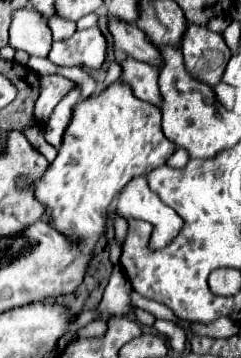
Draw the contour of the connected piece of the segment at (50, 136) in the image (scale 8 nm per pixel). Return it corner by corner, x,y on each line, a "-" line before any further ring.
75,84
74,88
65,96
59,105
53,109
49,123
45,125
45,139
49,145
53,145
55,149
61,147
63,143
63,135
71,123
73,117
73,109
77,105
81,94
80,86

